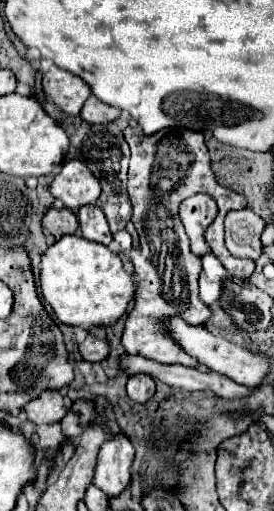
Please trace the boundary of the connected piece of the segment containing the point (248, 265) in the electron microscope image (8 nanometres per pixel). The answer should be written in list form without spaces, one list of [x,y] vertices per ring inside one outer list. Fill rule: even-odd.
[[[125,128],[125,140],[131,148],[129,162],[129,200],[133,204],[133,224],[139,232],[139,250],[131,250],[129,258],[137,272],[135,306],[129,312],[123,330],[123,348],[127,354],[139,354],[163,364],[181,364],[195,368],[195,358],[187,356],[177,348],[173,340],[163,334],[165,316],[181,316],[189,324],[203,324],[209,318],[209,308],[199,302],[197,278],[199,278],[199,256],[191,252],[189,238],[179,220],[179,204],[193,194],[211,194],[217,202],[219,214],[205,232],[205,242],[211,252],[225,264],[227,272],[237,278],[249,278],[255,270],[253,260],[241,260],[229,254],[223,242],[223,218],[229,210],[245,208],[245,198],[233,190],[217,184],[209,166],[209,150],[205,146],[203,132],[187,128],[167,128],[151,136],[145,136],[141,128]],[[149,246],[153,250],[149,250]]]

